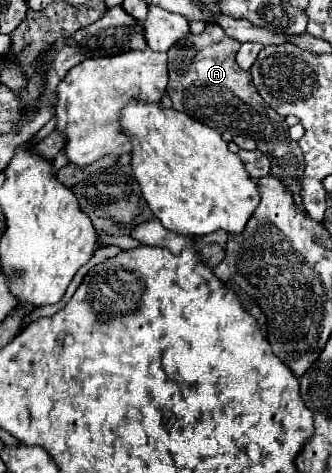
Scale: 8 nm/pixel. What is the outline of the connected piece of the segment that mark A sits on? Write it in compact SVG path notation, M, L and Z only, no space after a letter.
M206 24L202 34L190 34L188 38L176 42L168 50L168 94L172 98L172 106L188 116L194 116L198 122L224 132L224 128L232 134L250 136L258 150L268 156L272 170L270 174L280 178L286 184L286 190L292 194L296 202L296 210L304 210L300 198L300 180L304 176L304 156L298 146L288 136L288 126L284 116L276 114L256 92L252 86L250 72L240 70L236 64L236 52L240 42L228 38L220 26Z

